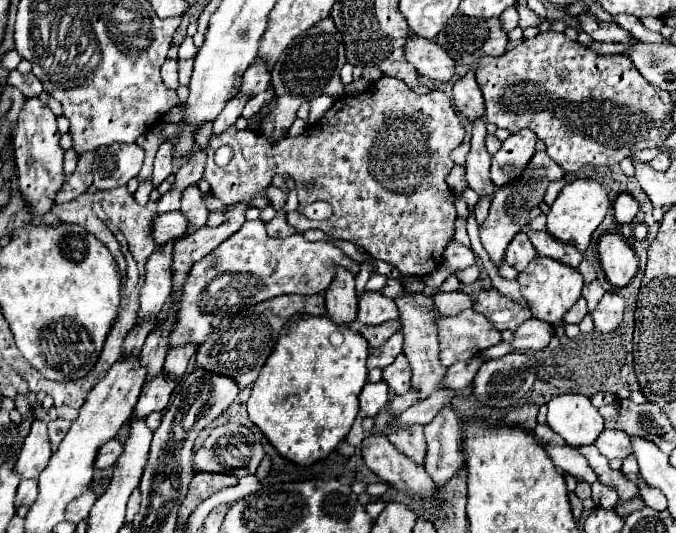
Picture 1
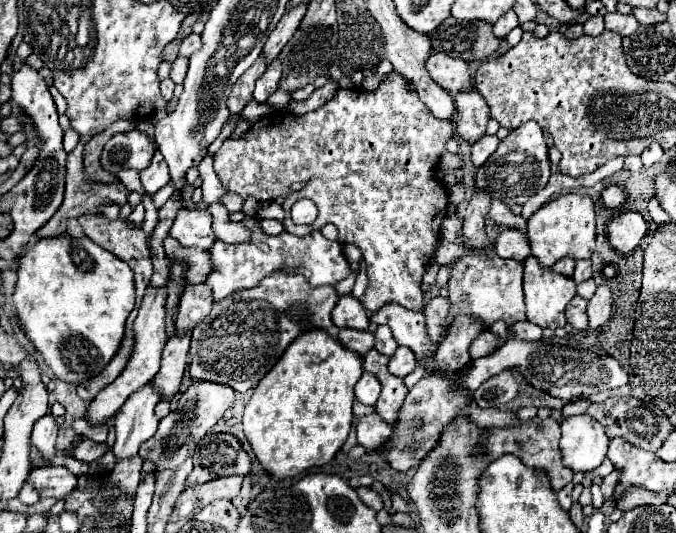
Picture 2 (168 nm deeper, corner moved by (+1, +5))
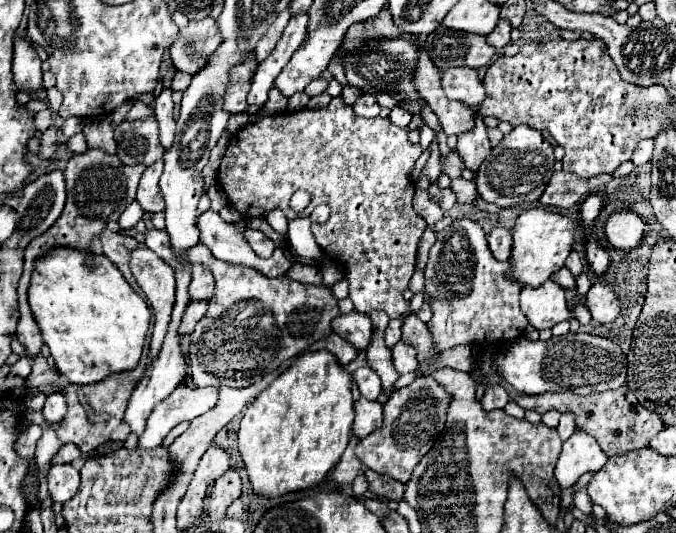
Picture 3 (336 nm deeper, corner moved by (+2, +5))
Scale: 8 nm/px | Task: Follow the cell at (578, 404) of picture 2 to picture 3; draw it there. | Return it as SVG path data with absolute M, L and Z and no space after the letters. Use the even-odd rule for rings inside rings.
M561 414L561 422L557 426L557 432L561 436L561 440L565 442L575 430L575 422L573 422L573 414Z

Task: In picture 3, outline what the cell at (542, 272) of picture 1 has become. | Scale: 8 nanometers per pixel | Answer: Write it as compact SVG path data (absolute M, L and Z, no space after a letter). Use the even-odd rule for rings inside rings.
M553 280L543 282L539 288L523 288L519 306L525 312L529 324L537 330L553 328L557 322L573 318L567 308L565 290Z

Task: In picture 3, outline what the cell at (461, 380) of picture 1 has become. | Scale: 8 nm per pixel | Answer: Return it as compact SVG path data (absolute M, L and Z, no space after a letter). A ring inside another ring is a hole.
M421 376L415 378L409 386L399 388L395 392L391 392L383 404L383 424L381 428L375 430L375 434L369 434L365 438L361 438L355 446L355 456L373 472L377 474L387 474L391 478L395 478L397 482L405 484L409 482L413 468L421 462L421 458L431 450L433 442L439 438L441 430L445 428L445 418L447 418L447 406L449 404L449 394L441 388L439 382L435 382L431 376Z

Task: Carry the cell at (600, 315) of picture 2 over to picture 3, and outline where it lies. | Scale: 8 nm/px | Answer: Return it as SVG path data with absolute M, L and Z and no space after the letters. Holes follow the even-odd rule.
M595 282L591 286L591 290L587 292L587 308L589 308L593 320L601 322L601 324L613 322L621 312L617 296L601 282Z

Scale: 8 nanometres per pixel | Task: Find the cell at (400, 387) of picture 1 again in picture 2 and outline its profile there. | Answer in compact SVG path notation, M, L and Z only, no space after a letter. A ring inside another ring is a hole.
M398 346L396 354L390 358L388 370L390 370L390 374L404 378L406 374L410 374L414 370L414 366L416 366L416 354L406 346Z

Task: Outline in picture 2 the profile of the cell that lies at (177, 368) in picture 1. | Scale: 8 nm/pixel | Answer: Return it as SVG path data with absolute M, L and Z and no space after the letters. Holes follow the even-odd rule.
M190 284L180 298L176 314L176 334L192 334L194 326L198 326L198 322L210 314L212 302L214 300L208 286Z

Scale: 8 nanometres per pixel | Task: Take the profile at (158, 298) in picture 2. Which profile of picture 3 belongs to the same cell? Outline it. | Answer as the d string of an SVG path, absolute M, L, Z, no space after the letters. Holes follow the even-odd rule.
M139 244L137 250L133 250L129 268L139 288L143 290L145 298L149 300L149 306L155 316L153 338L151 338L151 358L149 358L153 362L163 344L163 338L171 320L173 302L175 302L173 268L163 258L157 258L157 254L153 254L153 250L149 250L145 244Z

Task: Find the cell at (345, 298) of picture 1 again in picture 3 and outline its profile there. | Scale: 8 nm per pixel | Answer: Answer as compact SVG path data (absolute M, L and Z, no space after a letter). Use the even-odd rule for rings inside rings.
M351 312L351 314L341 314L331 322L333 332L339 334L343 340L347 340L359 354L363 354L369 344L371 344L371 320L367 314L361 312Z

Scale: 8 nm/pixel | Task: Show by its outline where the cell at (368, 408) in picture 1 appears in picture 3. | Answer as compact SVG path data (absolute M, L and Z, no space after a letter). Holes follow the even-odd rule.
M363 366L363 368L353 372L353 378L355 378L357 386L359 386L361 396L365 396L367 400L377 400L379 398L383 388L381 388L381 380L379 380L375 370L371 370L369 366Z

